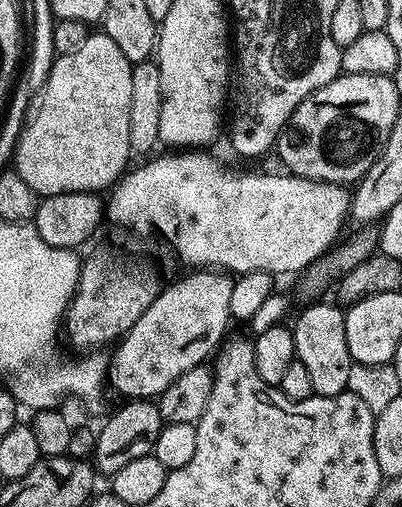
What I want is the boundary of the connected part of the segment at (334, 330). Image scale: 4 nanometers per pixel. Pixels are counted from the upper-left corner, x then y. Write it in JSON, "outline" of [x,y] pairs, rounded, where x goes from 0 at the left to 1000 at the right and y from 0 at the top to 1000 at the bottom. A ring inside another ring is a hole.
{"outline":[[[779,596],[739,631],[739,641],[726,641],[729,682],[736,708],[764,722],[774,736],[774,761],[781,775],[794,781],[841,781],[861,771],[868,761],[868,740],[881,714],[863,690],[863,659],[858,657],[858,615],[836,598],[799,600]]]}

